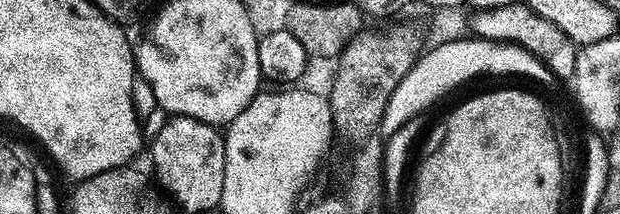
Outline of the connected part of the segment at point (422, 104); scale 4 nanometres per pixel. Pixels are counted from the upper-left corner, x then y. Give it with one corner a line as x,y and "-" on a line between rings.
467,36
454,43
441,44
419,53
413,66
396,84
396,92
388,100
388,108
384,108
384,116
378,122
377,133
388,139
394,132
418,115
425,115
429,106
434,106
449,90
465,84
469,78
477,74
519,74
522,78
531,78
542,86
555,85
556,79
550,69
534,54
529,54
522,46
514,46
510,42
489,42
486,38

